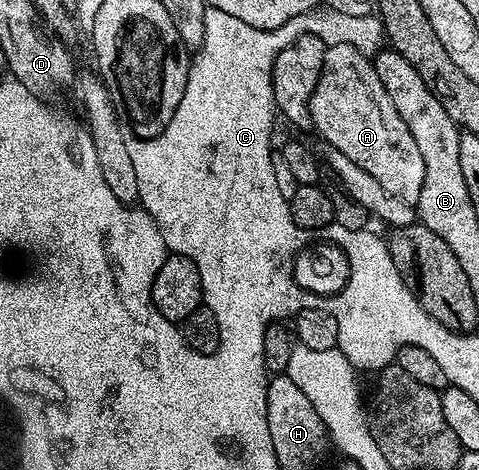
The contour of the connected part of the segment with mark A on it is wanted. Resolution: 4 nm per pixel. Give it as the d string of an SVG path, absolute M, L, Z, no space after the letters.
M349 43L327 48L326 62L310 100L310 123L325 144L344 151L356 167L364 167L392 195L417 206L420 187L424 187L424 158L366 53Z

